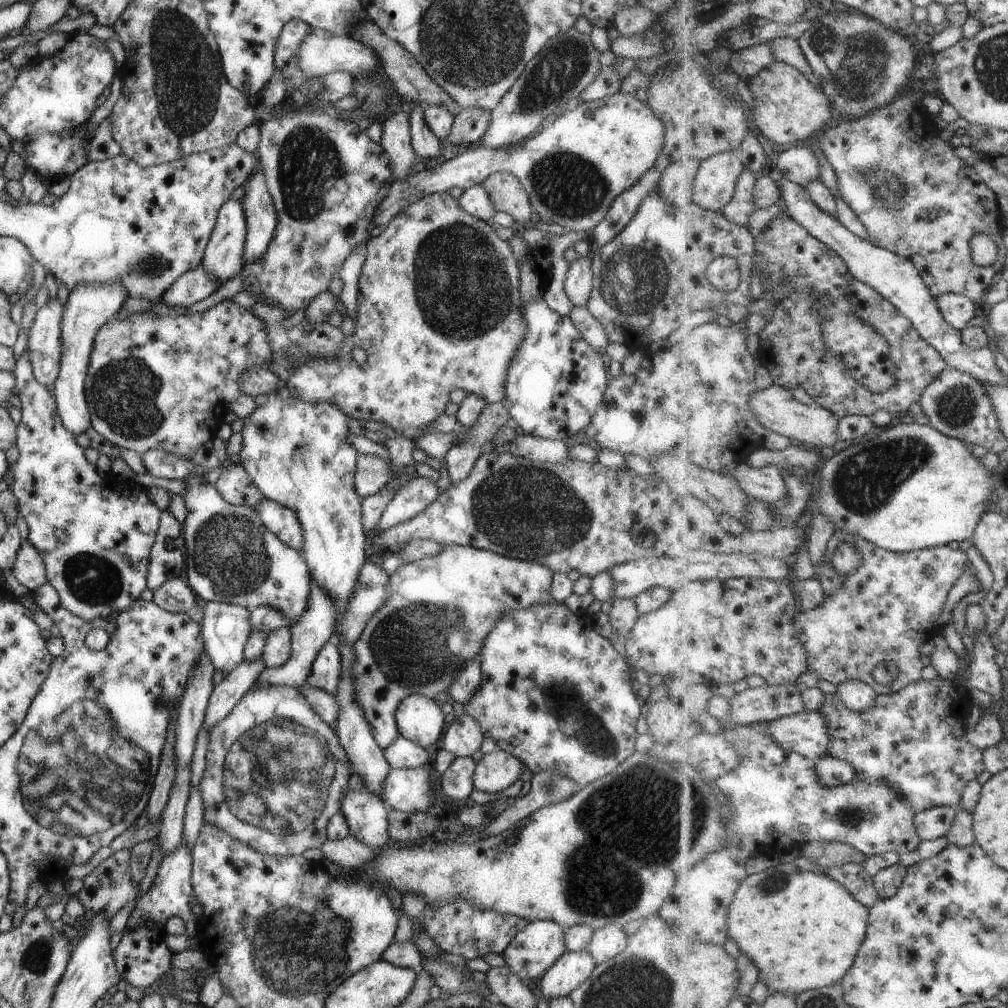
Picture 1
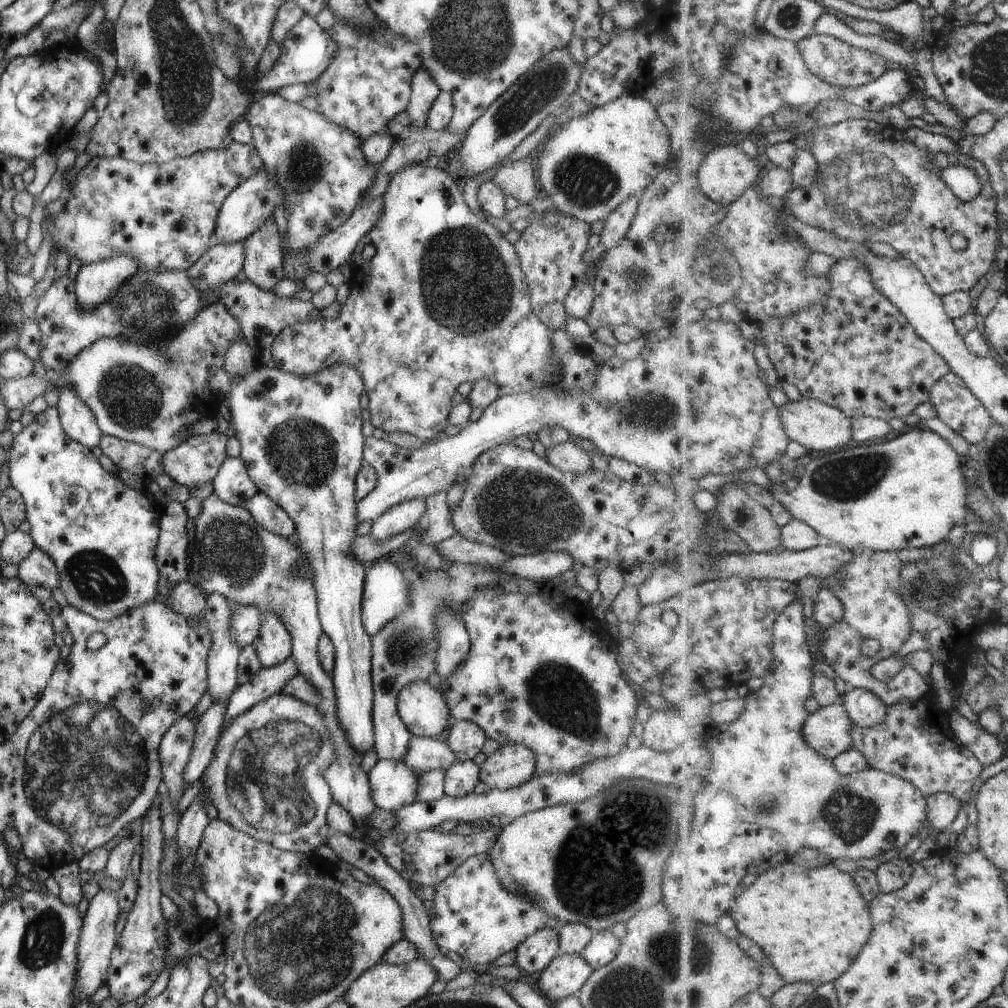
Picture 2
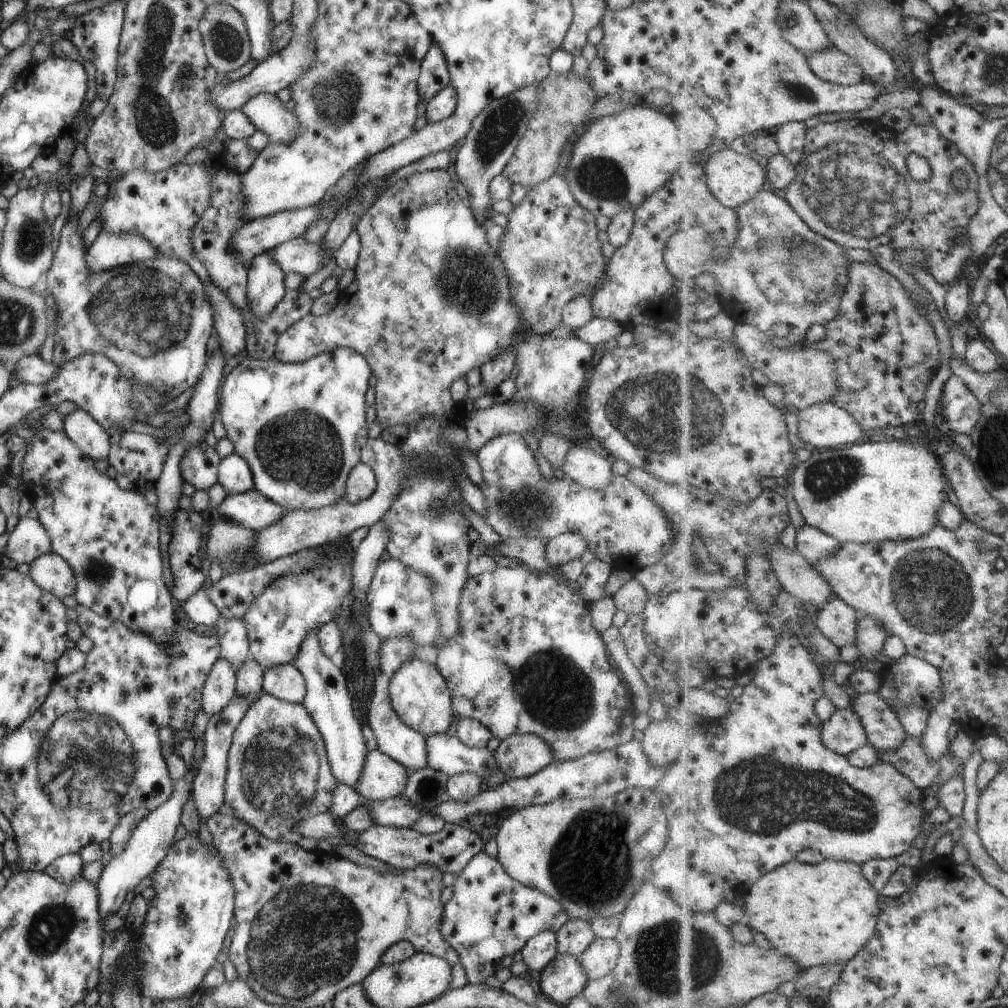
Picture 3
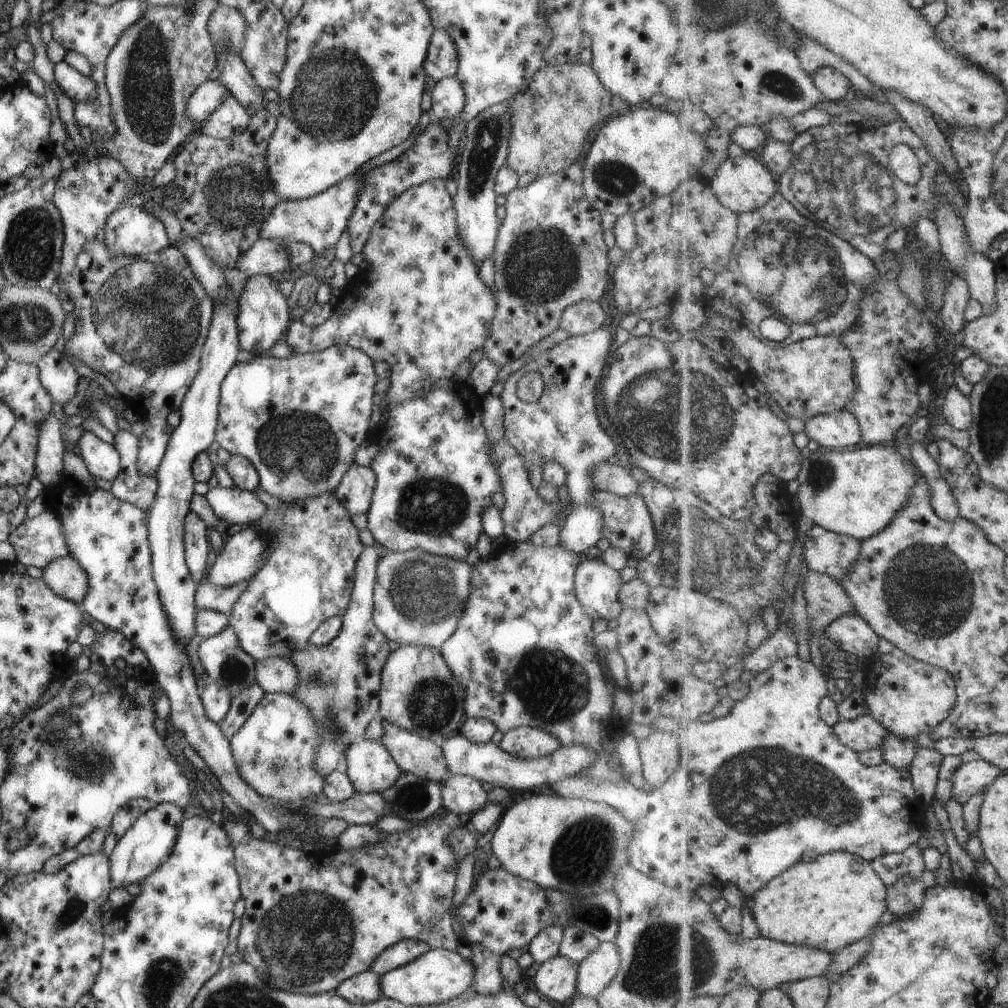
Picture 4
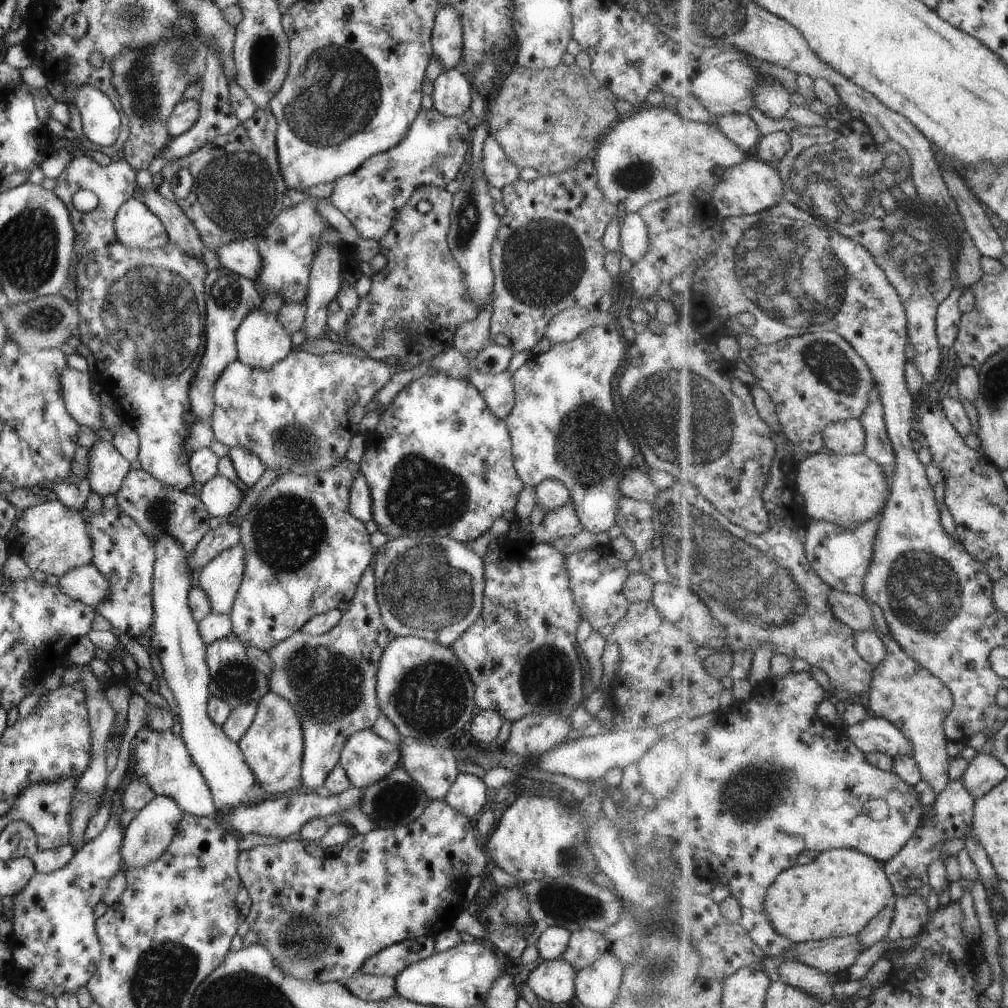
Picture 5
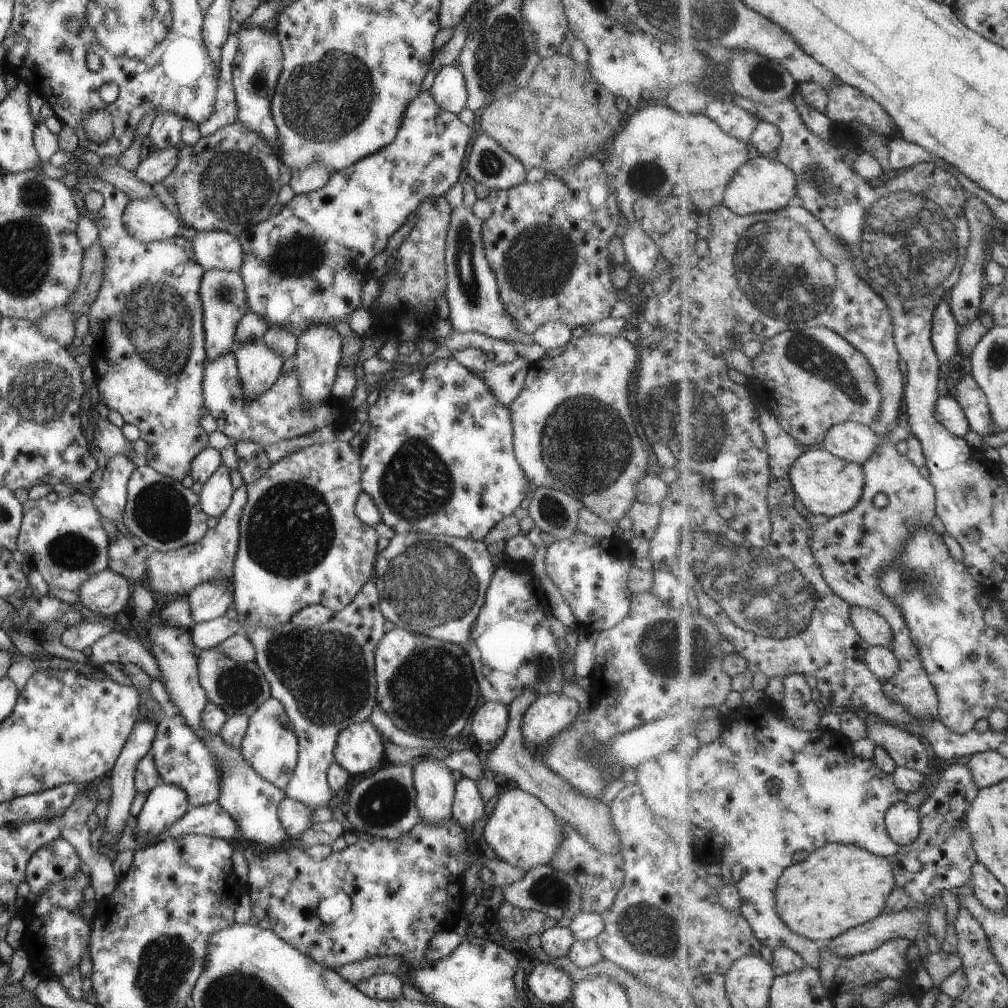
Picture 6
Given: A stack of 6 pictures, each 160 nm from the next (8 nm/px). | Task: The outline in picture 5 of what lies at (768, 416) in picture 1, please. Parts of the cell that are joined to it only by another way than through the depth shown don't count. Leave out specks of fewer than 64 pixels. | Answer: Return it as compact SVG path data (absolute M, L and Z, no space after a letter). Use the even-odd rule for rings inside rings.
M849 419L827 426L823 432L826 449L837 454L863 454L866 450L866 431L861 420Z

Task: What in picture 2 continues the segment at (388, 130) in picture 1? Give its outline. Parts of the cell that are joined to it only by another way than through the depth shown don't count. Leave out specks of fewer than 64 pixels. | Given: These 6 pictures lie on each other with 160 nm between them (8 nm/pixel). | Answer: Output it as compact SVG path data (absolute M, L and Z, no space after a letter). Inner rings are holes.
M417 163L396 170L391 175L382 197L384 198L383 208L379 220L374 222L373 226L357 241L352 250L352 268L346 281L349 294L345 304L340 306L339 316L334 320L317 318L314 321L304 321L282 328L280 334L273 339L270 348L274 367L305 378L317 374L327 366L345 362L357 369L363 381L363 390L365 390L368 398L367 409L370 414L371 426L386 433L405 432L424 442L433 440L435 434L448 425L445 418L451 408L450 398L459 383L466 381L474 383L479 379L489 379L492 383L496 383L502 393L506 391L525 393L535 388L550 388L552 378L560 371L560 363L550 349L551 341L548 328L532 313L530 308L528 286L513 245L502 237L499 230L493 227L491 223L477 218L471 212L463 201L455 181L443 170L436 167L427 167L423 163ZM367 243L374 246L374 254L365 261L361 257L361 249Z

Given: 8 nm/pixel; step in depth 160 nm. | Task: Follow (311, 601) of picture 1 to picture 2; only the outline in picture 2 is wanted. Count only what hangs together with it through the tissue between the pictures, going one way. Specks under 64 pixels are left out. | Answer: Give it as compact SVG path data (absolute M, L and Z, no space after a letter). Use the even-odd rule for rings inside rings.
M289 656L283 662L272 667L261 667L251 680L237 686L228 696L228 705L223 715L222 730L227 721L235 718L244 710L265 697L279 693L293 675L297 675L294 660Z

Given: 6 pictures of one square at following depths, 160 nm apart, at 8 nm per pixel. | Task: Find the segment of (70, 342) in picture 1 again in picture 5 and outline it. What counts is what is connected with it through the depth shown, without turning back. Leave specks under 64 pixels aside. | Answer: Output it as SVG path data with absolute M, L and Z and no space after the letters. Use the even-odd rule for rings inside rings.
M128 199L113 220L115 239L127 248L152 250L168 242L163 224L141 202ZM95 442L90 448L84 468L91 492L100 498L115 495L123 478L131 470L130 463L110 442Z

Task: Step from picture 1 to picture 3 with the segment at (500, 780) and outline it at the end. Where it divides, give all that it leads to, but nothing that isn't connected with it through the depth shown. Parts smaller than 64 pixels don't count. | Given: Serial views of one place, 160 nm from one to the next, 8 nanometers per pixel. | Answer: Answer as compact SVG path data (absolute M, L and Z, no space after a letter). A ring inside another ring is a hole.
M529 733L510 734L499 741L492 753L504 779L532 775L553 761L549 745Z

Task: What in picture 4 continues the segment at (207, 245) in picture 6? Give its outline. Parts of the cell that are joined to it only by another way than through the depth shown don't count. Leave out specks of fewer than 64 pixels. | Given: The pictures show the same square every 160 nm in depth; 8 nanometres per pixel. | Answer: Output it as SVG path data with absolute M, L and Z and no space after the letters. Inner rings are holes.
M257 239L244 254L238 256L236 266L248 276L255 273L270 275L284 272L290 266L286 263L288 250L281 241Z

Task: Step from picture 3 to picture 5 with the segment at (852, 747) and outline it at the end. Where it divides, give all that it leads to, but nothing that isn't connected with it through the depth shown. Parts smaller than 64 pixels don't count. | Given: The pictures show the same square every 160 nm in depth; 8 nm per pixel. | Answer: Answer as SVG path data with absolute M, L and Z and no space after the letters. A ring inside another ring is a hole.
M871 716L857 725L844 725L847 736L865 755L881 752L895 759L896 756L911 756L913 744L895 724L879 716Z

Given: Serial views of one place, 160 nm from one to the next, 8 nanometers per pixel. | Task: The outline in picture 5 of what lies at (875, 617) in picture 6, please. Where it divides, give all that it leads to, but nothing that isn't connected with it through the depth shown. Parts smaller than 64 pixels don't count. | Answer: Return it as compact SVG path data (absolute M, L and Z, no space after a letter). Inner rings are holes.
M831 589L829 604L835 617L847 624L854 632L876 632L878 630L871 605L861 596L843 594Z

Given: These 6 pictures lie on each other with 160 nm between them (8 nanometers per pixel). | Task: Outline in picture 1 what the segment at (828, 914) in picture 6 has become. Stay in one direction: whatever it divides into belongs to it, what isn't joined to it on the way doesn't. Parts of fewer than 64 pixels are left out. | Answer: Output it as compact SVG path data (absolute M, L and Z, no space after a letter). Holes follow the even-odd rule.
M779 863L774 867L769 867L763 872L755 875L749 875L737 889L735 898L731 903L728 912L728 934L730 938L736 943L736 946L745 953L757 966L759 970L759 981L768 986L768 994L786 994L786 995L800 995L801 993L822 989L829 985L841 982L849 970L853 968L855 959L858 957L859 951L862 948L863 941L866 940L868 933L868 926L870 920L870 909L863 906L858 900L853 898L853 895L844 887L841 886L836 880L830 876L819 874L817 872L800 870L793 863Z

